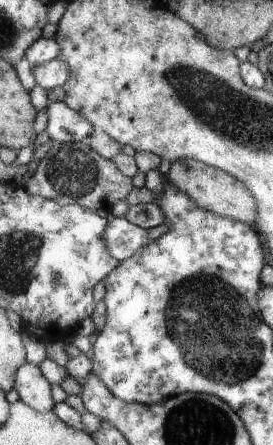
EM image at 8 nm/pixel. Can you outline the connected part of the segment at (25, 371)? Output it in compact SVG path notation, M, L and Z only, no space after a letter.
M21 365L16 373L16 390L19 400L38 412L52 411L55 405L51 397L51 382L38 365Z

